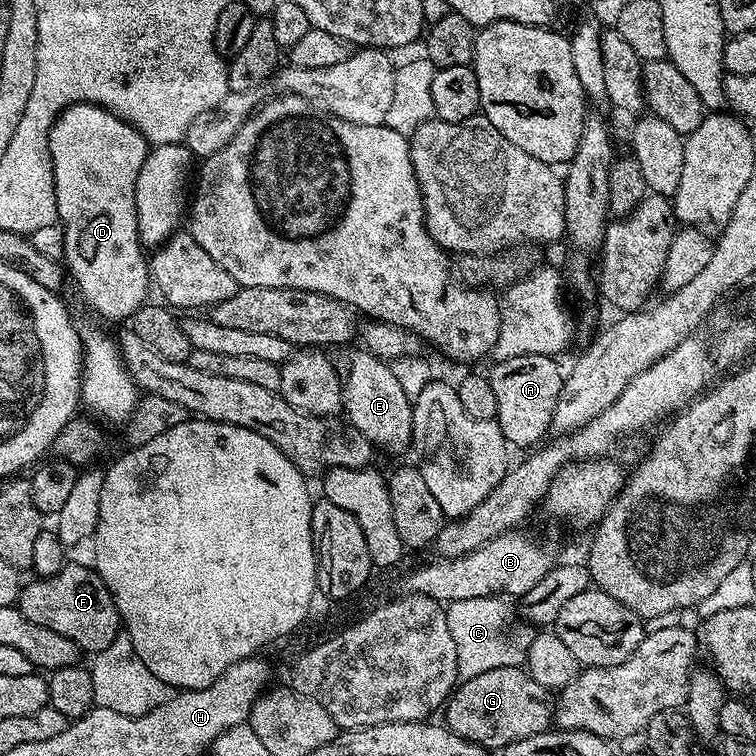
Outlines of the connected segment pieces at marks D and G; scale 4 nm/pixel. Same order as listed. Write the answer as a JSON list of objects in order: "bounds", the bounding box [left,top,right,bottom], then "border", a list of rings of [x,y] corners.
[{"bounds":[48,104,150,321],"border":[[[69,104],[52,123],[48,149],[54,170],[54,198],[58,223],[64,230],[64,258],[67,275],[76,283],[84,304],[104,320],[131,321],[149,299],[150,260],[140,243],[136,213],[138,170],[146,162],[150,145],[133,124],[115,116],[99,104]]]},{"bounds":[442,667,554,750],"border":[[[523,667],[495,668],[461,679],[442,709],[442,720],[451,732],[478,746],[503,750],[516,740],[549,731],[554,720],[554,696],[538,686]]]}]

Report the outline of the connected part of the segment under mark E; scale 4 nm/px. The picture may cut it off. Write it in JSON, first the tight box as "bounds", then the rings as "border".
{"bounds":[342,351,412,452],"border":[[[359,351],[349,358],[348,373],[345,371],[342,376],[343,415],[347,423],[354,425],[377,449],[385,448],[388,452],[400,452],[404,447],[407,449],[412,442],[412,400],[402,390],[398,379],[394,378],[391,363],[381,360],[373,352]]]}

